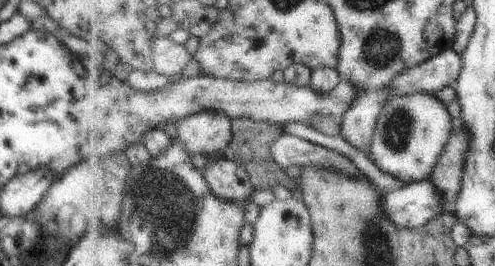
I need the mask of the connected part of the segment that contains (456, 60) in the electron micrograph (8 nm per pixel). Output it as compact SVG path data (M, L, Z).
M453 48L444 51L396 79L391 86L393 95L438 93L446 87L457 86L463 73L463 64L463 57Z

